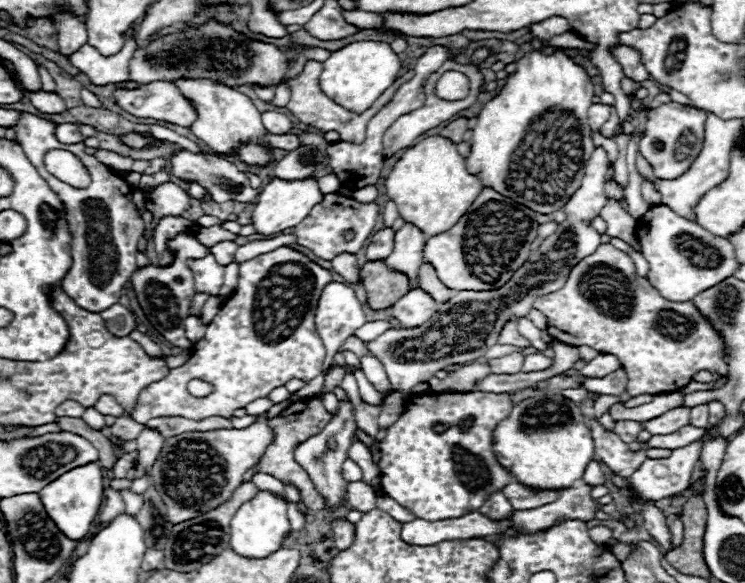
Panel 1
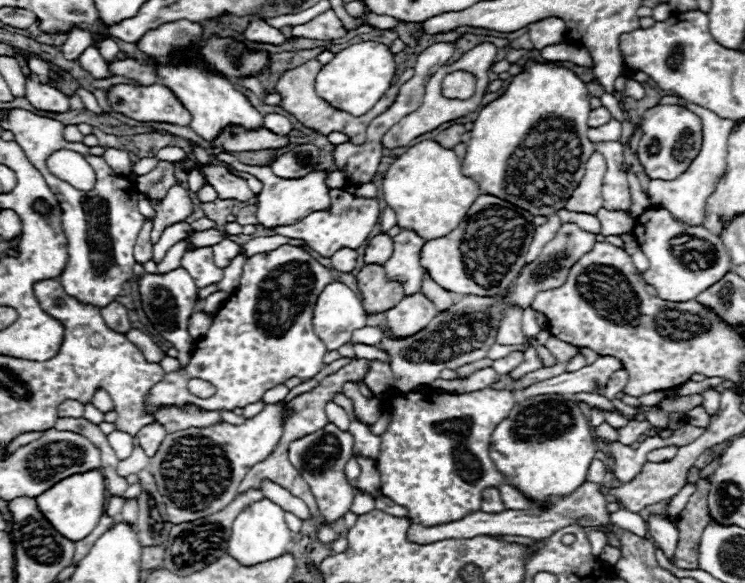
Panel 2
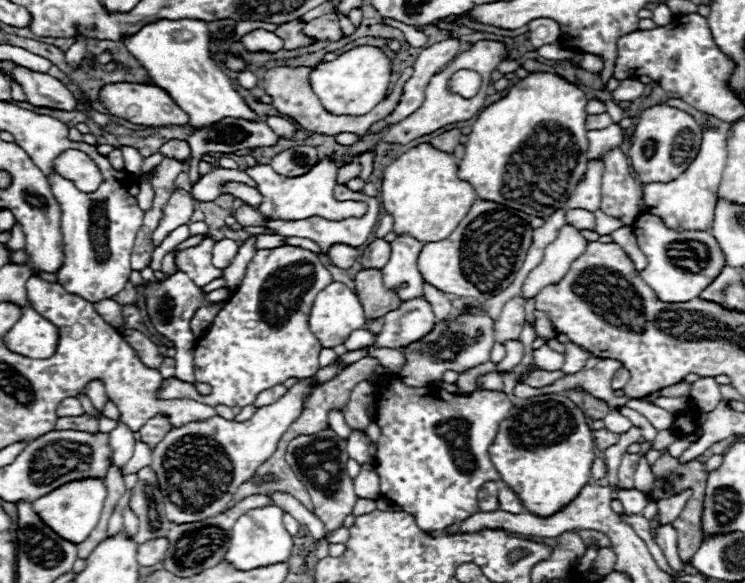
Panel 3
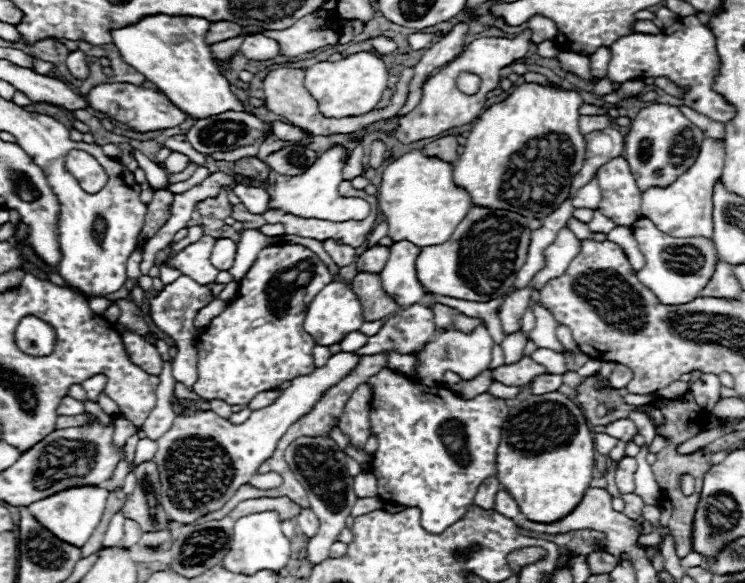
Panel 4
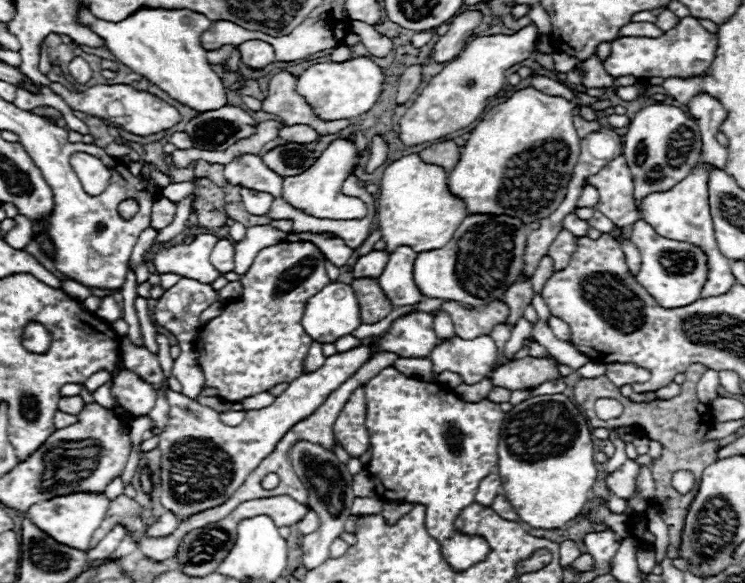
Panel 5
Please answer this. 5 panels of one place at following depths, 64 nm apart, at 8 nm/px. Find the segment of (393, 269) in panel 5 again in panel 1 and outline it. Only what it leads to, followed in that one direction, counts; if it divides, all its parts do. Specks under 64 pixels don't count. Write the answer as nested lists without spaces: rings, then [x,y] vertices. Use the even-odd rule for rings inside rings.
[[[406,222],[396,232],[396,236],[394,236],[394,250],[386,258],[386,264],[390,268],[408,274],[410,288],[418,288],[416,276],[418,276],[418,268],[422,264],[424,244],[426,244],[426,234],[422,234],[420,228],[414,228],[412,224]]]

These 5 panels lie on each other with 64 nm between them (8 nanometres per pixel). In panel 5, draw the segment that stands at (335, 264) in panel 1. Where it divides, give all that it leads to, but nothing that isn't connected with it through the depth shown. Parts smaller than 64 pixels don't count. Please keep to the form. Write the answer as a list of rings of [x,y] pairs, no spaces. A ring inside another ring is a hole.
[[[300,234],[300,238],[302,238],[302,240],[312,240],[312,242],[322,250],[322,254],[324,254],[332,264],[336,264],[336,266],[348,264],[348,260],[350,260],[352,254],[354,254],[354,250],[348,248],[348,246],[344,244],[344,240],[342,240],[342,238],[336,238],[336,236],[326,236],[326,234],[322,234],[322,236]]]

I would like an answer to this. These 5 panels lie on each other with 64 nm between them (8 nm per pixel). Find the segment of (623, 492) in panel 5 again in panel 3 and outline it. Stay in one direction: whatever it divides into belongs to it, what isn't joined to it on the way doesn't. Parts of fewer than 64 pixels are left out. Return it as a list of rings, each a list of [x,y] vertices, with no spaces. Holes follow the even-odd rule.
[[[644,442],[642,444],[642,450],[638,454],[624,454],[622,456],[622,462],[620,462],[620,468],[618,468],[618,488],[632,488],[634,486],[634,472],[638,468],[638,460],[640,456],[648,450],[648,446],[652,446],[650,442]]]

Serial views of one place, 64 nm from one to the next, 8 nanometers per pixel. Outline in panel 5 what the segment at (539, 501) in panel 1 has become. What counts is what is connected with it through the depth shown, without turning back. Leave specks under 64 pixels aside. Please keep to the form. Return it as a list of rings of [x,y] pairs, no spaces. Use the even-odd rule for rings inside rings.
[[[498,494],[498,496],[494,498],[494,502],[492,502],[490,508],[496,510],[496,514],[500,514],[500,516],[506,518],[506,520],[516,520],[516,518],[518,518],[518,514],[512,510],[512,504],[504,498],[504,494]]]

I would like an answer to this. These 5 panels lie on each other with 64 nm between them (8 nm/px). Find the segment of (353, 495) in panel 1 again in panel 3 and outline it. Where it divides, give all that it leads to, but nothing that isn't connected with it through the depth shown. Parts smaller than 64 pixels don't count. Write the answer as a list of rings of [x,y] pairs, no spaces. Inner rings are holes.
[[[358,498],[352,514],[360,516],[366,514],[366,512],[372,512],[372,510],[376,510],[376,500],[372,500],[372,498]]]

